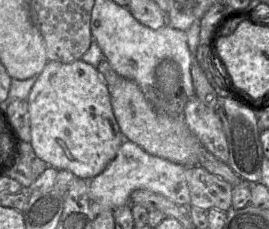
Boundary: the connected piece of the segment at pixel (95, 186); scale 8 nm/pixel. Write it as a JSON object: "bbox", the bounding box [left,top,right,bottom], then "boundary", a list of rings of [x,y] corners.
{"bbox":[90,140,191,209],"boundary":[[[124,140],[115,158],[90,182],[91,202],[98,202],[110,209],[130,204],[130,196],[137,189],[159,193],[177,205],[191,206],[191,195],[186,179],[187,167],[161,157],[151,155],[138,144]]]}

